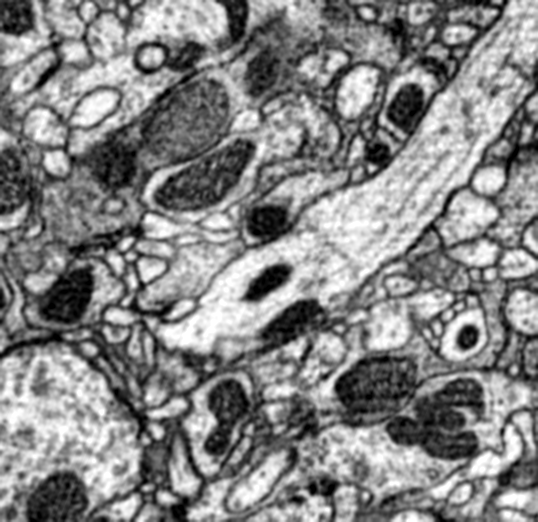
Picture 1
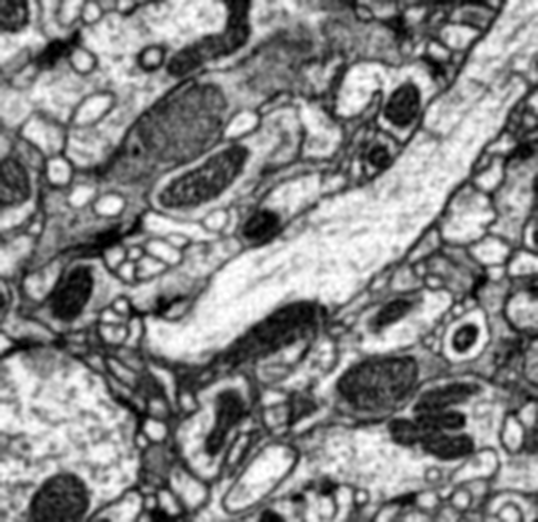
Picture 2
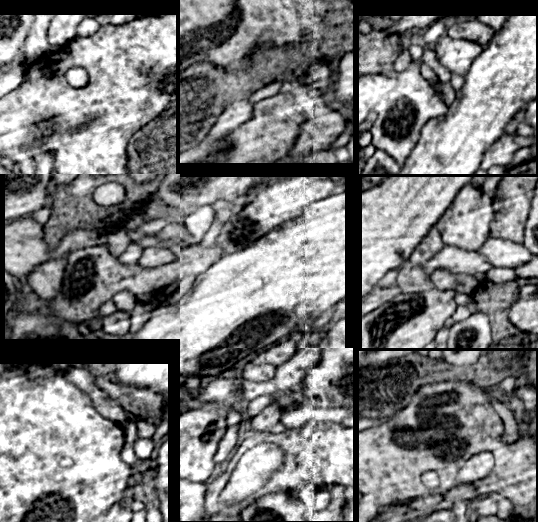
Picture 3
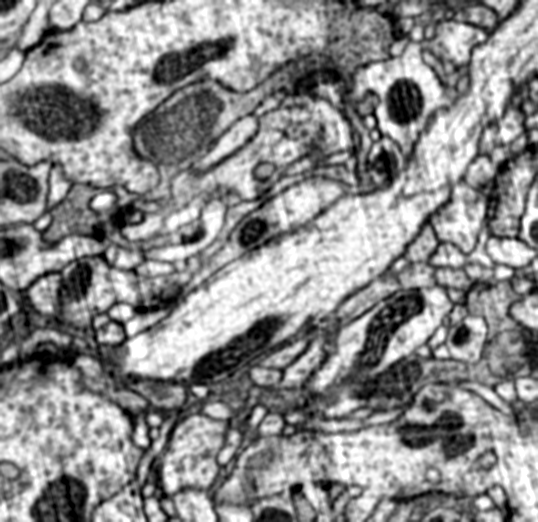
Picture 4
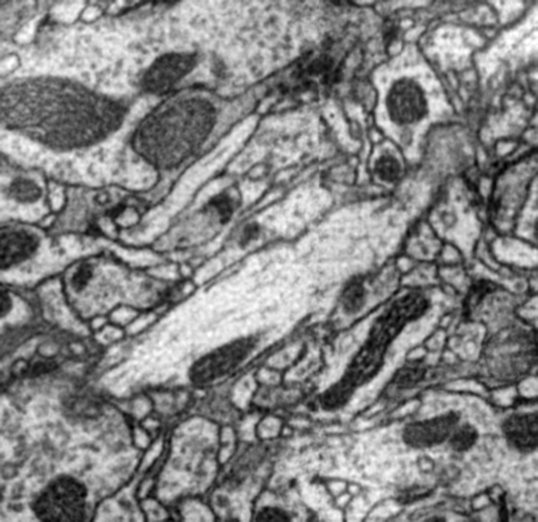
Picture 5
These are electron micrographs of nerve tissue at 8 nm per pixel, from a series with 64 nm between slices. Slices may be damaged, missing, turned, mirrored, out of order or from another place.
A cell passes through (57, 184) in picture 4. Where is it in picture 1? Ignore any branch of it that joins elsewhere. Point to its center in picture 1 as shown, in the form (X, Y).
(57, 164)

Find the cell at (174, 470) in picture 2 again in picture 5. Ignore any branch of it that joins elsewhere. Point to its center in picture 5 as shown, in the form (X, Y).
(198, 521)

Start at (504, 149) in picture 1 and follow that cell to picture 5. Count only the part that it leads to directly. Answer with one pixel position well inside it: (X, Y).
(516, 117)

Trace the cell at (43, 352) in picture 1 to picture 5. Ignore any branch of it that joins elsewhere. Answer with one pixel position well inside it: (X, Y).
(63, 464)

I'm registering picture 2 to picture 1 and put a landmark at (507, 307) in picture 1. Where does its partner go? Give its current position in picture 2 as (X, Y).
(507, 307)

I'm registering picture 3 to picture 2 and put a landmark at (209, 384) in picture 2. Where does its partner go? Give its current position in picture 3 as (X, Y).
(202, 382)

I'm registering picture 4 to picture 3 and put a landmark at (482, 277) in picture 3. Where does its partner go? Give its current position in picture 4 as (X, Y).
(479, 275)

